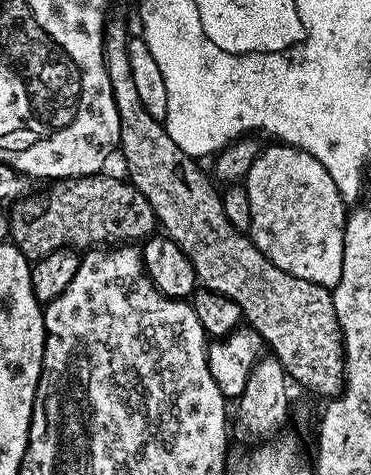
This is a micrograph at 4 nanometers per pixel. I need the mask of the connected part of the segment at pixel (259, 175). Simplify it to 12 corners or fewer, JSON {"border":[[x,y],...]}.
{"border":[[264,148],[249,236],[281,271],[334,290],[348,215],[313,155]]}

